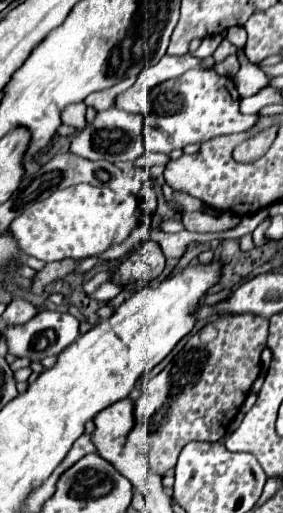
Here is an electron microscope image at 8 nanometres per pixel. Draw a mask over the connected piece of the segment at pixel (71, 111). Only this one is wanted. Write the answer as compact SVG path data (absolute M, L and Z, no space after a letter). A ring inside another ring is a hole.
M84 102L70 104L68 108L62 110L60 118L62 118L62 124L72 126L74 130L80 130L86 124L86 104Z

